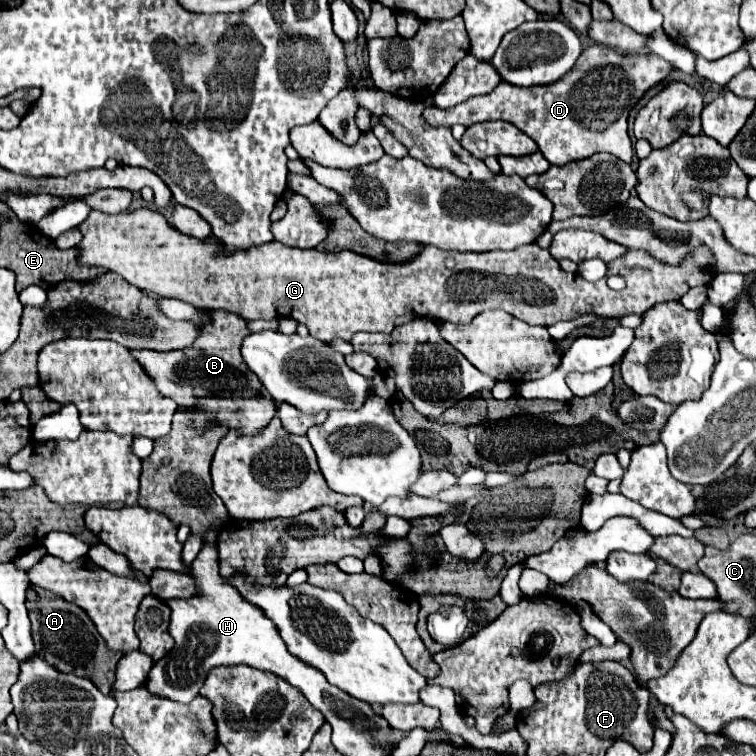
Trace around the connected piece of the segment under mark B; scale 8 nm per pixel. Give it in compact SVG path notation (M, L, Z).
M220 309L212 313L212 321L210 325L200 325L200 339L188 349L168 353L132 351L140 365L148 369L148 375L152 375L162 395L188 409L196 407L196 399L200 397L258 397L264 391L262 381L248 369L240 355L242 341L250 333L246 319Z

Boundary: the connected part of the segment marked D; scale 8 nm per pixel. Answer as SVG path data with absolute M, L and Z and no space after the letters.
M592 45L582 51L576 67L548 87L530 87L520 89L510 83L500 83L492 93L468 99L454 109L430 107L422 111L422 117L432 127L452 127L456 123L470 127L482 121L508 121L532 137L542 151L542 155L552 165L566 165L570 161L586 159L598 151L610 153L624 163L630 163L634 157L632 143L628 137L626 117L638 99L654 85L668 79L676 67L658 57L656 53L634 55L630 53L630 67L626 57L616 55L614 49Z

